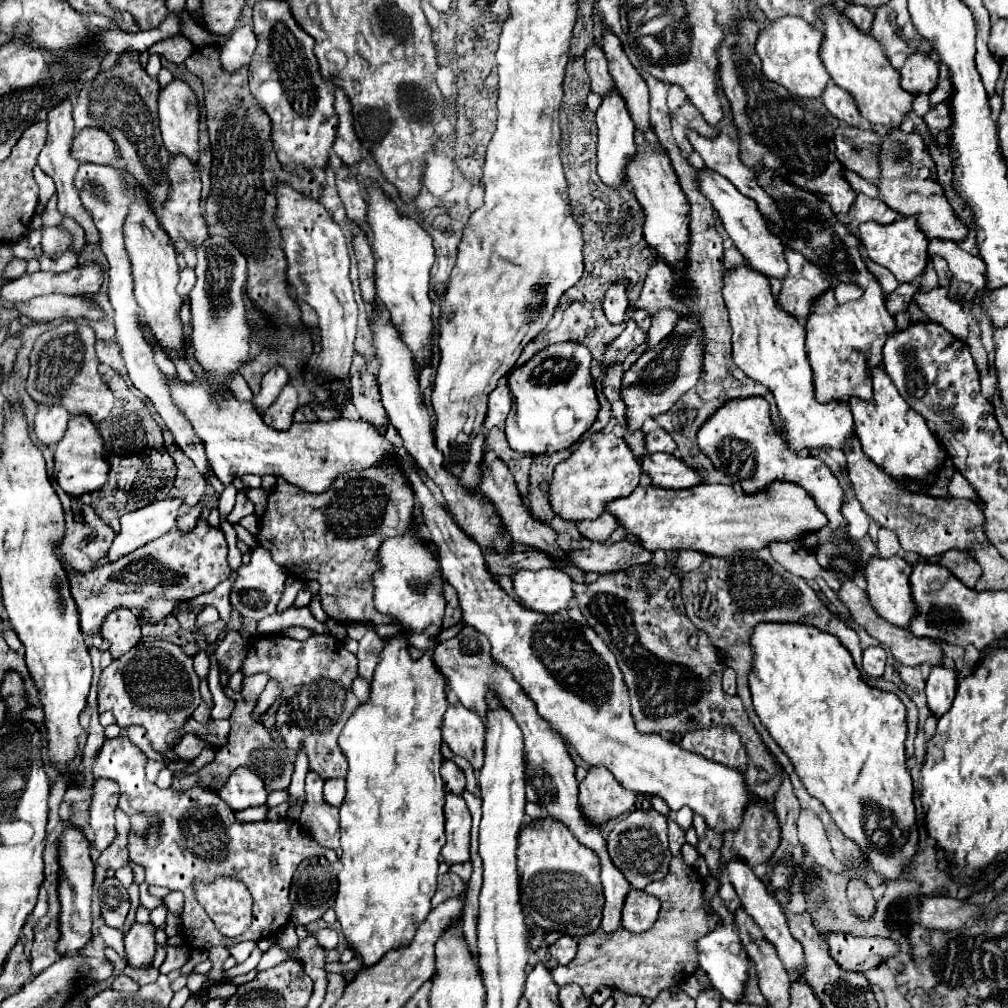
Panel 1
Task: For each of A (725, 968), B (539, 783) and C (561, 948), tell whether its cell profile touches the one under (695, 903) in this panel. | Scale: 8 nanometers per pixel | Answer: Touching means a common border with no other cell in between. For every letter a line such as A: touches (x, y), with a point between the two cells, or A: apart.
A: touches (701, 937)
B: touches (608, 934)
C: touches (573, 957)

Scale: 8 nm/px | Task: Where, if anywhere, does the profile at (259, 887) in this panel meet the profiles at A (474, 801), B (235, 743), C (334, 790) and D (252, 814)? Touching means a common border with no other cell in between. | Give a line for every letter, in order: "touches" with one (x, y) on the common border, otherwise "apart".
A: apart
B: touches (190, 788)
C: apart
D: touches (245, 822)

